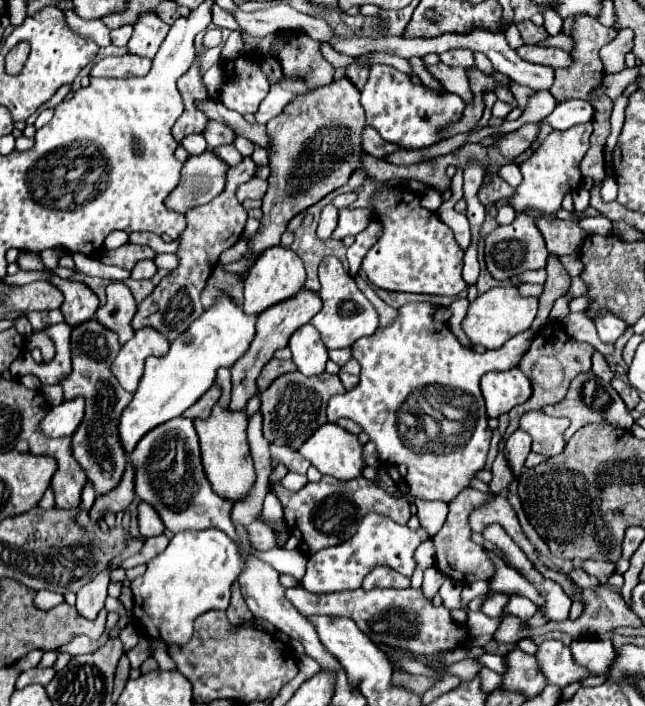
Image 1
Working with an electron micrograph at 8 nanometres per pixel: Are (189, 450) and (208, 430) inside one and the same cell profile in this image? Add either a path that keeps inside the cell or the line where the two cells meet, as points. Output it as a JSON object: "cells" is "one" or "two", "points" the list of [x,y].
{"cells":"two","points":[[194,419],[195,430],[197,431],[201,447],[202,463],[207,473],[207,478],[211,481],[211,486],[220,497],[234,503]]}

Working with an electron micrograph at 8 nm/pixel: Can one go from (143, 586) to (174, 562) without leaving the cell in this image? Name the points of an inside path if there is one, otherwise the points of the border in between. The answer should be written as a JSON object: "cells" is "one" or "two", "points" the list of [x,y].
{"cells":"one","points":[[158,576]]}

